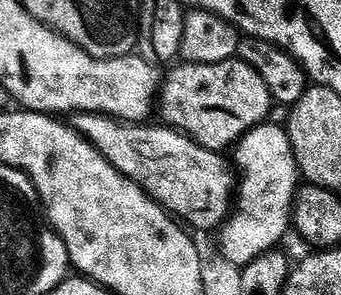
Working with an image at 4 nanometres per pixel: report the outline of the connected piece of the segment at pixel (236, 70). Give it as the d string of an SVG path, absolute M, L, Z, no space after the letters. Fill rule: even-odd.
M240 59L213 64L180 62L168 75L167 83L162 84L157 101L157 111L163 115L162 122L166 126L218 153L233 144L230 139L221 139L221 127L215 127L221 125L221 119L215 118L213 110L221 109L243 121L255 121L259 125L270 118L272 107L275 107L275 102L261 74ZM215 139L219 139L219 143L215 143Z

